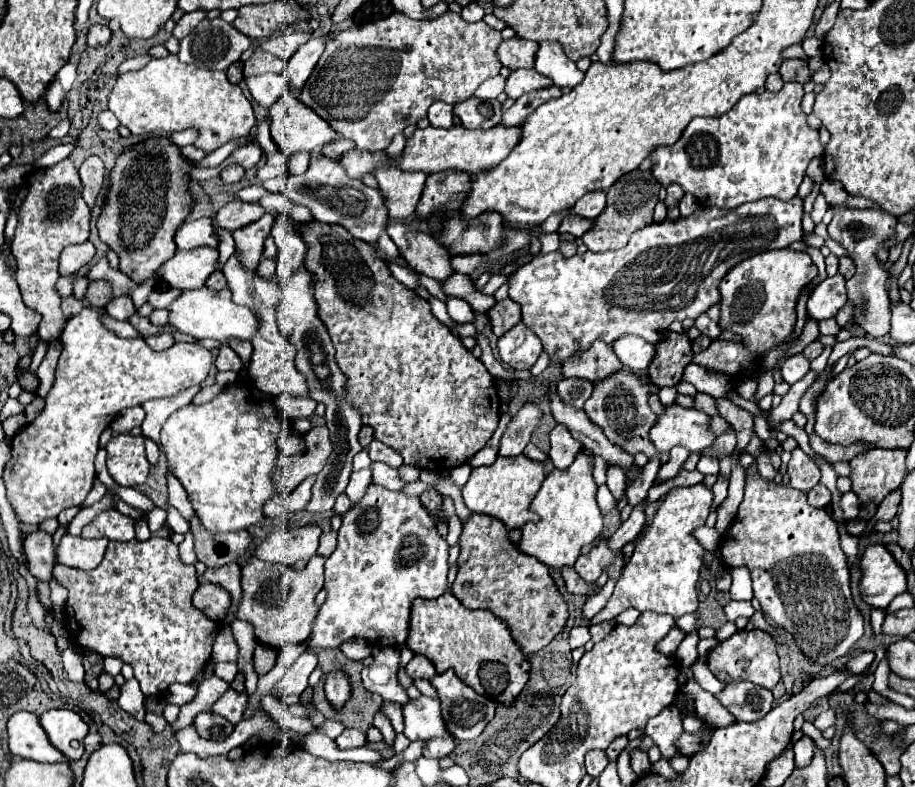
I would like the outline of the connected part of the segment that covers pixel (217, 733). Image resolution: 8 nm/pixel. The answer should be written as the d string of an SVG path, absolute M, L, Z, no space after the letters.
M200 712L194 718L192 726L206 740L224 740L234 730L234 726L230 726L230 722L222 720L222 716L214 716L212 712Z

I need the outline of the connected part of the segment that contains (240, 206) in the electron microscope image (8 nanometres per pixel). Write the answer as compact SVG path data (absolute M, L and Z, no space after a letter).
M232 200L226 206L218 210L214 216L214 222L218 228L224 228L228 232L234 232L246 224L252 224L258 216L262 216L266 210L256 204L256 202L242 202L242 200Z

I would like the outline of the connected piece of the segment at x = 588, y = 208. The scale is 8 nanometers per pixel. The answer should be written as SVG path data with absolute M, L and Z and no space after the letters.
M590 192L586 196L582 196L582 200L578 200L578 204L574 204L572 212L582 216L582 218L590 218L594 220L606 206L606 192Z

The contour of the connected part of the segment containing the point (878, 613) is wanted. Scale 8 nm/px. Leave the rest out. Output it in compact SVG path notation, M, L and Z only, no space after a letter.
M872 608L870 613L870 625L873 635L878 636L882 633L882 624L885 618L885 611L879 608Z

